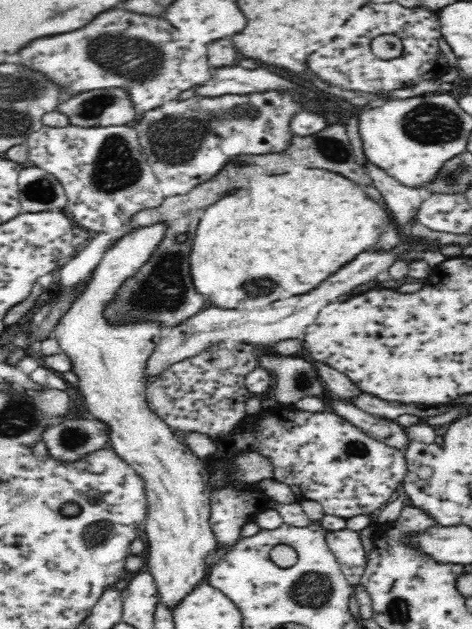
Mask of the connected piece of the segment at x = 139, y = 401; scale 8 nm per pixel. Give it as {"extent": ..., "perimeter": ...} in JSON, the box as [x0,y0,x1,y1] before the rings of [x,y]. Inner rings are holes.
{"extent":[53,225,222,613],"perimeter":[[[150,225],[116,238],[91,271],[92,279],[88,281],[86,289],[74,299],[70,309],[57,321],[53,338],[72,360],[72,372],[78,377],[76,386],[86,411],[108,424],[111,429],[111,449],[143,479],[148,505],[143,527],[148,535],[148,567],[157,584],[161,603],[174,613],[183,604],[183,599],[207,580],[212,569],[208,563],[210,553],[222,547],[210,525],[210,475],[202,458],[192,455],[181,444],[178,432],[170,429],[145,404],[144,392],[149,382],[145,379],[144,368],[148,356],[160,344],[162,329],[157,324],[110,325],[102,315],[102,307],[112,299],[120,283],[146,261],[164,237],[164,232],[164,225]]]}

